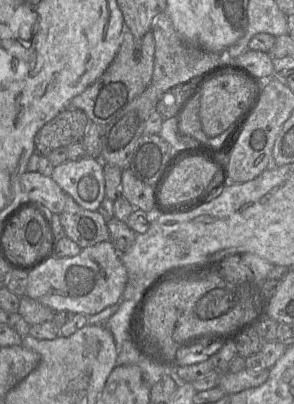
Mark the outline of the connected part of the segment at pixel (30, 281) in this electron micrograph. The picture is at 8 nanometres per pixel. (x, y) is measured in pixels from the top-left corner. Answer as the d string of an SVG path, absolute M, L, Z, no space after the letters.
M109 240L83 248L77 256L52 257L28 272L26 295L54 311L94 315L118 304L127 282L128 271Z

